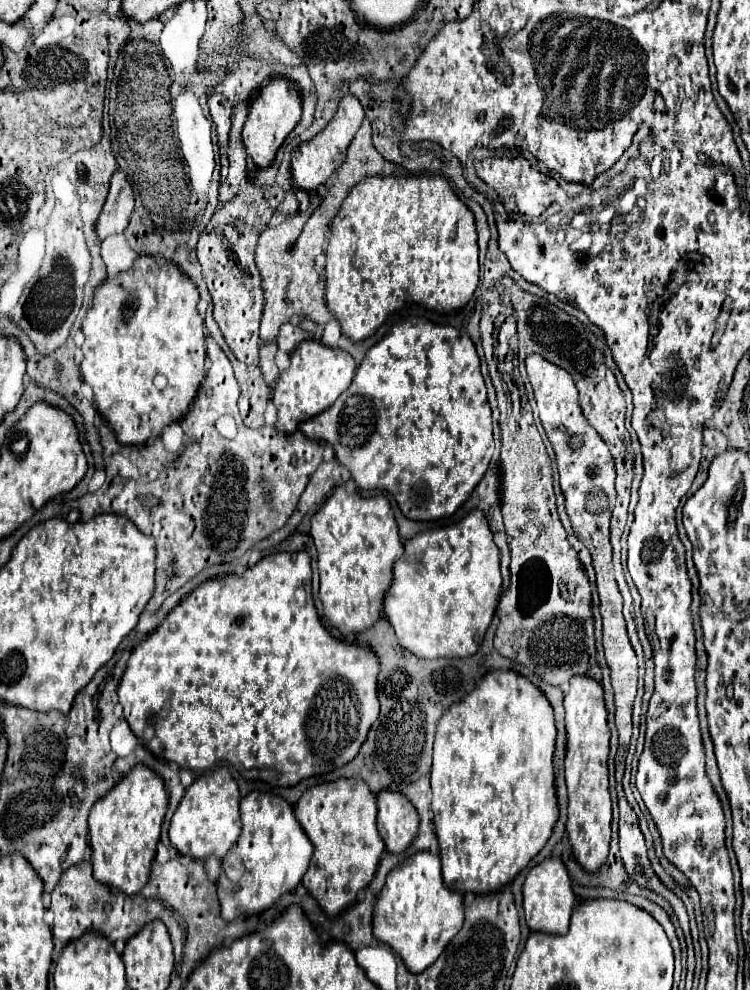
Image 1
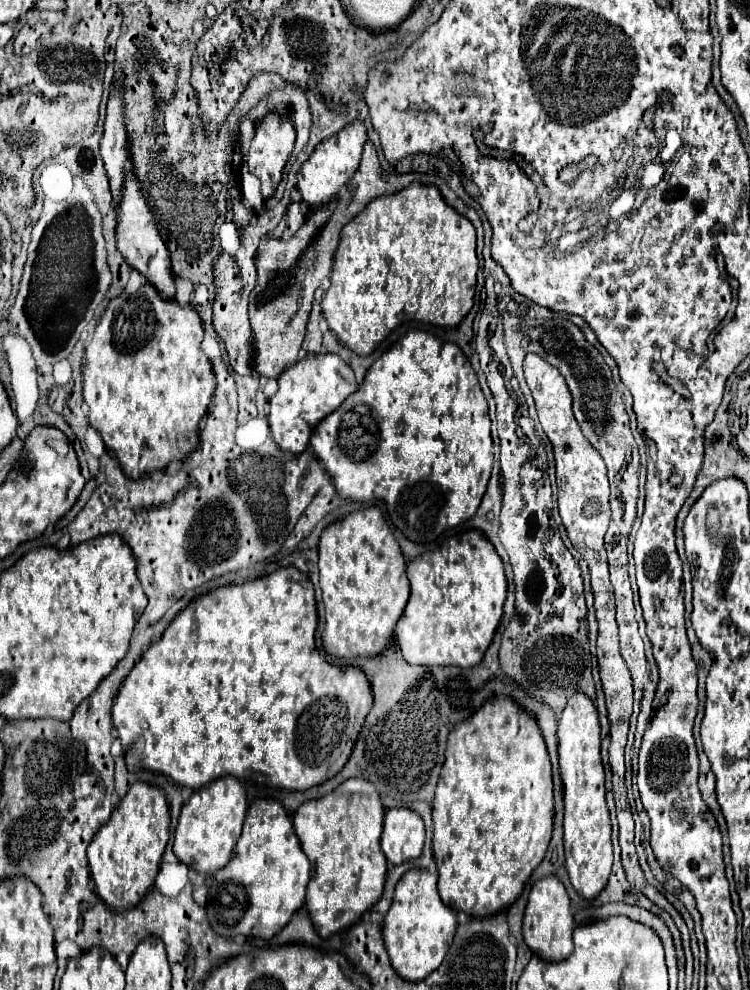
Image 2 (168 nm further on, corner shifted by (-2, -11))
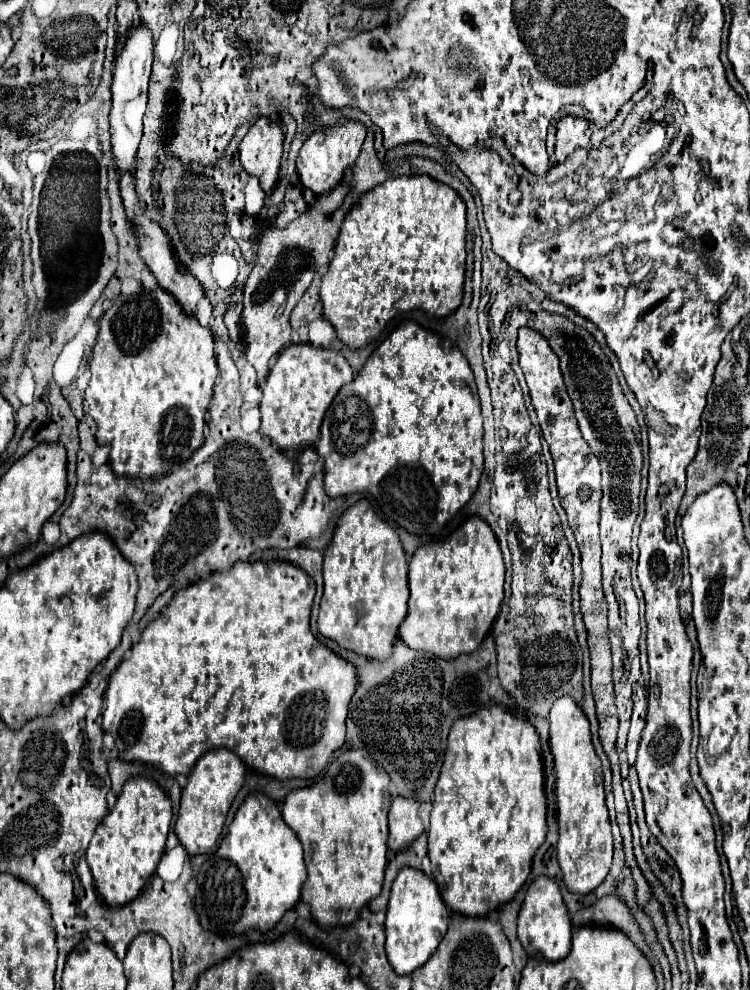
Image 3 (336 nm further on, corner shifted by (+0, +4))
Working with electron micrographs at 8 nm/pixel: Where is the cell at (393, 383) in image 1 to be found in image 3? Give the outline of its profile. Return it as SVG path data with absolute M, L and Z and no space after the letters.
M413 320L403 322L369 356L369 360L365 362L361 372L353 378L353 382L349 382L347 386L343 386L337 392L337 396L333 398L333 402L323 418L319 442L315 448L317 448L317 454L325 462L325 490L329 496L335 498L335 496L347 496L347 494L355 494L355 492L367 492L377 500L377 504L385 512L385 516L389 516L393 522L403 526L407 532L413 532L419 536L425 536L427 532L433 532L433 530L439 530L441 526L445 526L447 520L469 502L469 498L477 490L477 484L479 484L479 478L483 472L483 416L481 416L473 370L471 370L469 362L465 360L463 352L459 350L459 346L451 338L435 334L435 332L419 326Z

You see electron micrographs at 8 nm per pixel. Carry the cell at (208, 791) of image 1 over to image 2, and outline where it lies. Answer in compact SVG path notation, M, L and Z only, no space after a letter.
M225 775L209 785L197 789L191 799L183 805L179 825L175 829L175 843L173 853L179 861L183 861L187 867L213 875L221 867L225 867L231 859L233 847L241 835L245 811L247 811L247 795L243 785L237 777Z

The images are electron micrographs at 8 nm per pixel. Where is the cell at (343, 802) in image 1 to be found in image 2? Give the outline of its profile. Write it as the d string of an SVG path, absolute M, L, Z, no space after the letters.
M351 781L341 783L321 799L303 803L293 815L293 829L311 861L307 911L321 937L355 925L383 895L387 859L381 851L385 807L377 795L357 791Z

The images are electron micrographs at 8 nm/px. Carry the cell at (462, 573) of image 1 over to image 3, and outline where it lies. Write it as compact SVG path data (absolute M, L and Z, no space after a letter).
M471 516L463 530L455 530L447 540L423 544L415 550L409 562L409 612L399 628L399 638L413 650L425 650L439 658L451 660L459 654L473 652L489 634L503 600L505 566L499 542L493 530L479 516Z

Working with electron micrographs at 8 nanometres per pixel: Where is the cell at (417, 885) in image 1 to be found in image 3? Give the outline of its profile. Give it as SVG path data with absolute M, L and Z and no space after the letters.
M411 866L401 868L391 888L387 920L385 920L385 934L387 934L385 950L393 970L397 974L409 974L415 968L423 966L443 940L447 924L449 924L449 908L441 900L437 882L423 870Z

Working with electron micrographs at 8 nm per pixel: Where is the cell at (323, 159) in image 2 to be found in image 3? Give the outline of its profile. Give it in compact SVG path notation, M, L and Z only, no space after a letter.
M341 120L333 128L315 130L305 140L297 156L297 174L303 186L317 196L335 188L341 182L345 168L349 168L357 160L363 140L365 140L365 126L359 120Z

